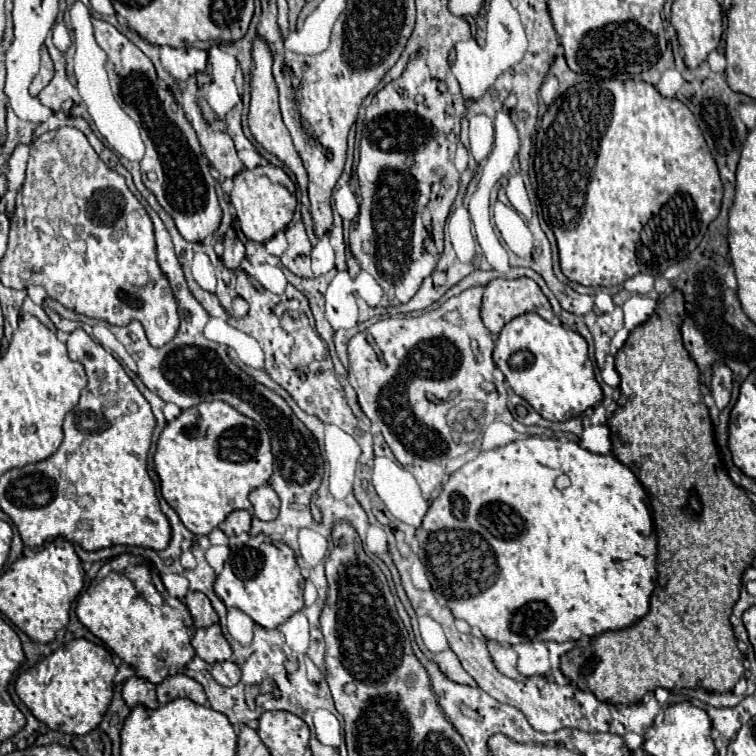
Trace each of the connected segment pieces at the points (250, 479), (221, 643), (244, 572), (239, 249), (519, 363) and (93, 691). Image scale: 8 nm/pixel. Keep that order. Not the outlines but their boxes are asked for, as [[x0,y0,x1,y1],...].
[[154,401,272,535],[192,625,232,665],[214,535,304,629],[222,237,246,269],[494,313,602,421],[16,639,116,735]]

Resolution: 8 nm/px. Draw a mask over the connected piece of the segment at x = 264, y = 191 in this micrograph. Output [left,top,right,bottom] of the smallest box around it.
[230,165,296,243]

